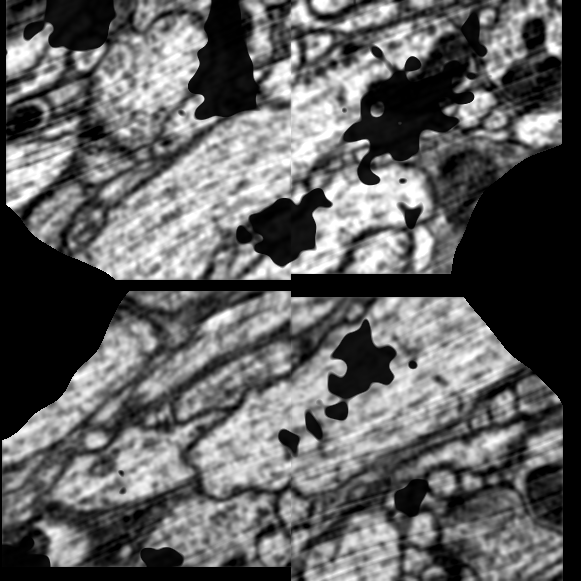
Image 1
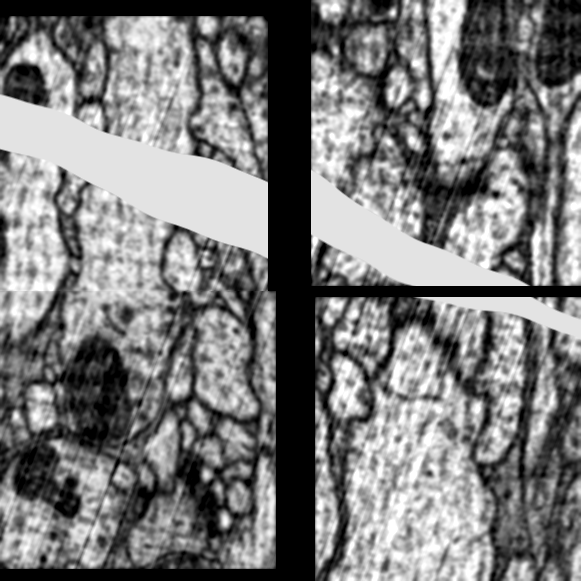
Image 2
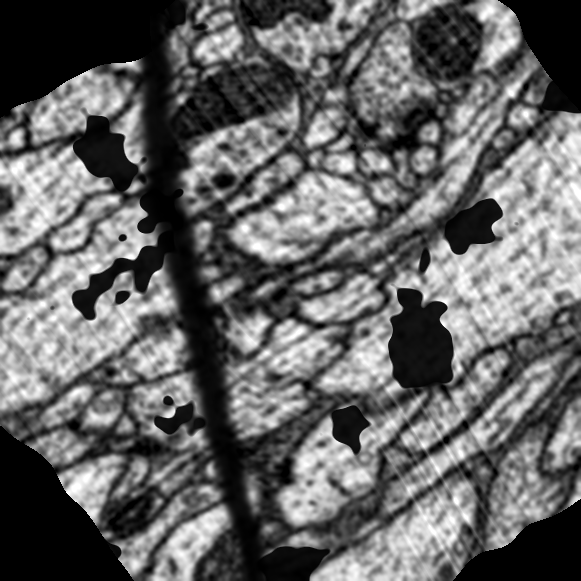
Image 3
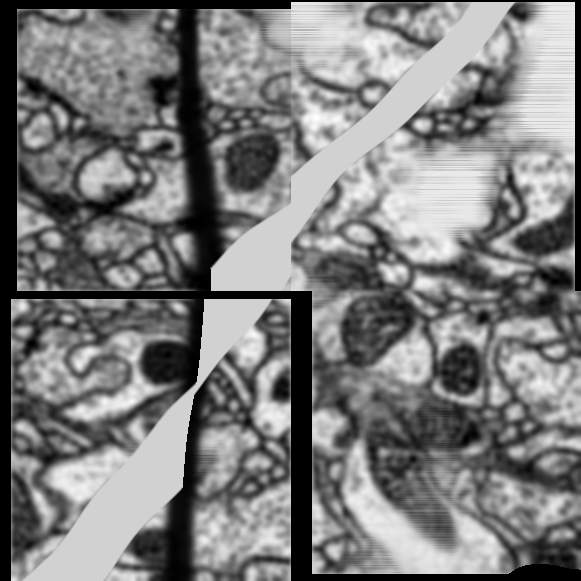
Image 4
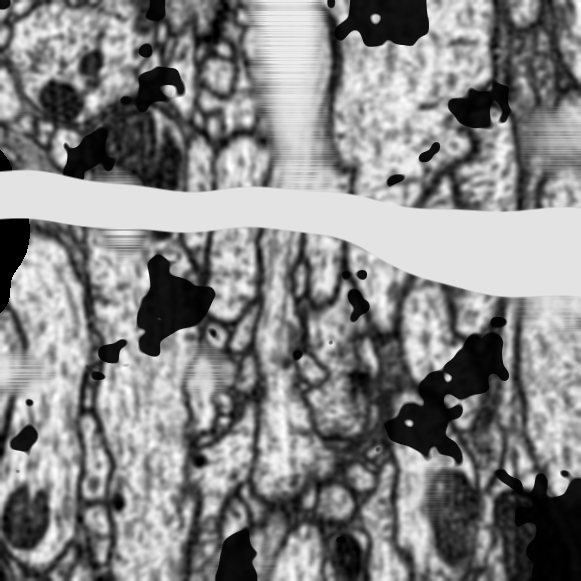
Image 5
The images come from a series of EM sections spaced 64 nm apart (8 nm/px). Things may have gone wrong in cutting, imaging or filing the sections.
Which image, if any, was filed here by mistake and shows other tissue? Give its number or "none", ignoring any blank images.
4

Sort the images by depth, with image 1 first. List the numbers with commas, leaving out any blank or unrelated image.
1, 3, 2, 5

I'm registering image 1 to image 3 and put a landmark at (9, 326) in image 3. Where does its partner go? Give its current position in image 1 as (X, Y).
(172, 264)

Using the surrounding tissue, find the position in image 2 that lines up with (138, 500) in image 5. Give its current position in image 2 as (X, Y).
(136, 102)

